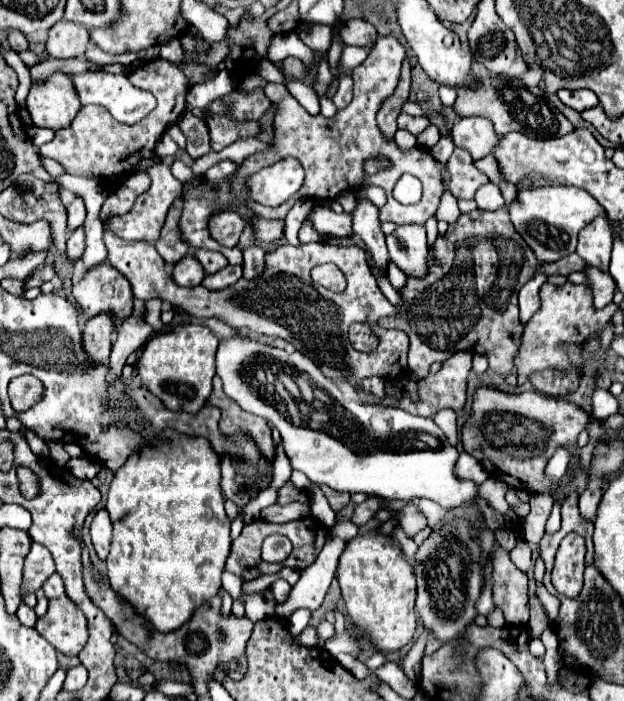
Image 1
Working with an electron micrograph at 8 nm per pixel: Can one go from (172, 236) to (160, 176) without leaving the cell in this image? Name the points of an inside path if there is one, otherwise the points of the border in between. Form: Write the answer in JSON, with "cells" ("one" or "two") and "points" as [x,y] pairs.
{"cells":"two","points":[[154,245],[156,244],[156,241],[158,241],[158,239],[160,238],[168,211],[170,210],[172,203],[177,198],[181,198]]}

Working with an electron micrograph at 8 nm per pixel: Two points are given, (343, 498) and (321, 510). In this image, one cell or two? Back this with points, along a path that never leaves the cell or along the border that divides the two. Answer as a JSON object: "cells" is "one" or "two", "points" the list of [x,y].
{"cells":"two","points":[[319,486],[319,488],[322,490],[322,493],[326,496],[326,499],[329,501],[329,504],[332,506],[332,509],[337,514]]}

